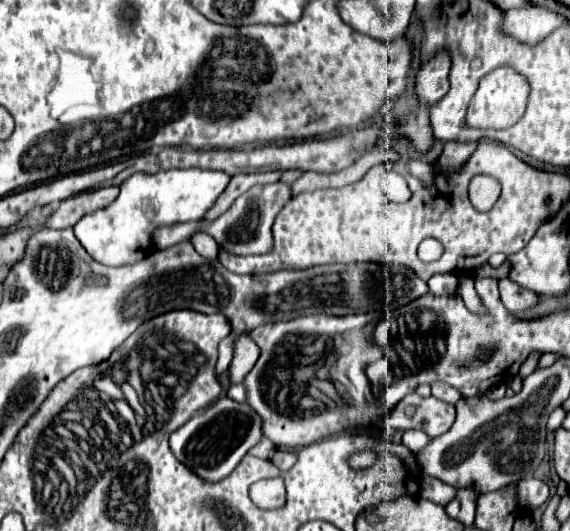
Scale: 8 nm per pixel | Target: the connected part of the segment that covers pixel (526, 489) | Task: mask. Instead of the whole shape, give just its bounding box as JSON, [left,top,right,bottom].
[516,477,550,509]

